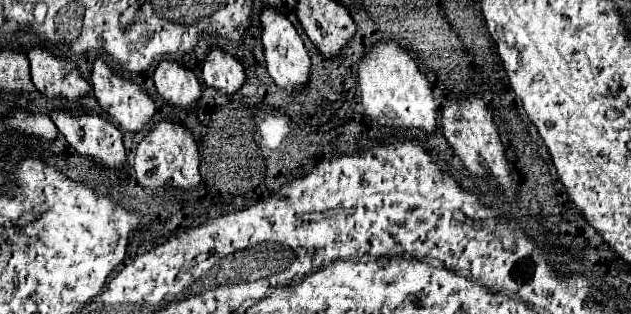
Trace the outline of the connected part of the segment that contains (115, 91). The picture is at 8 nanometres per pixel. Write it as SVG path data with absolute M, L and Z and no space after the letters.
M96 60L94 62L94 68L92 68L92 88L94 88L94 96L96 100L100 102L102 110L106 114L110 114L116 124L128 132L140 132L154 116L154 100L148 96L146 88L136 84L136 82L130 82L118 74L112 72L112 68L102 62L102 60Z

